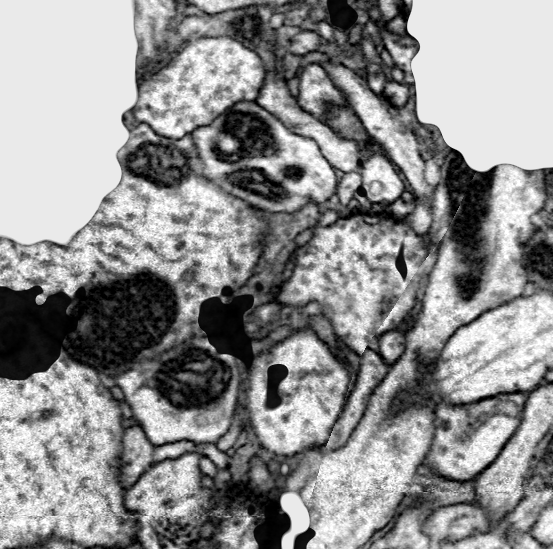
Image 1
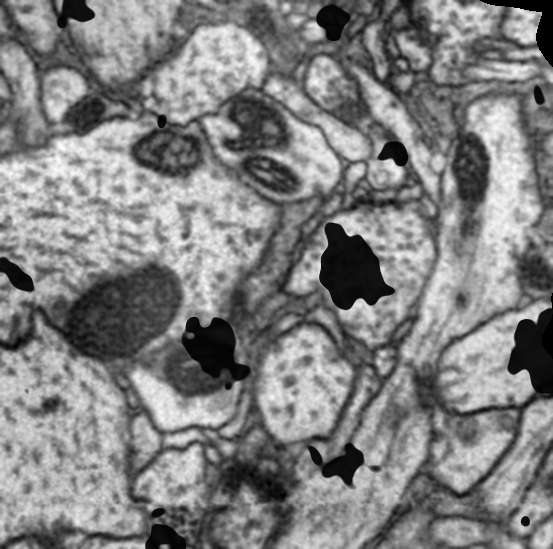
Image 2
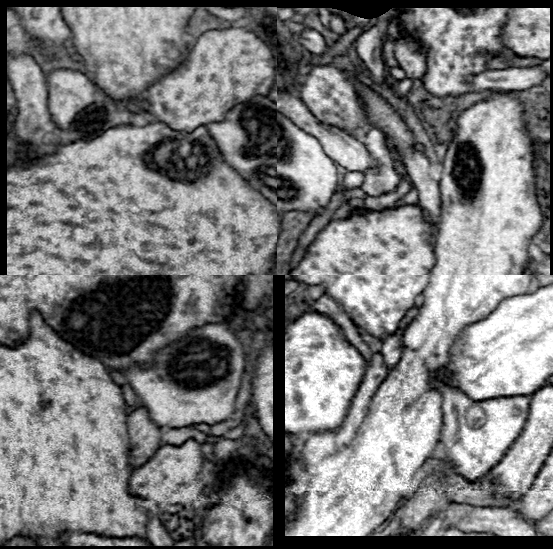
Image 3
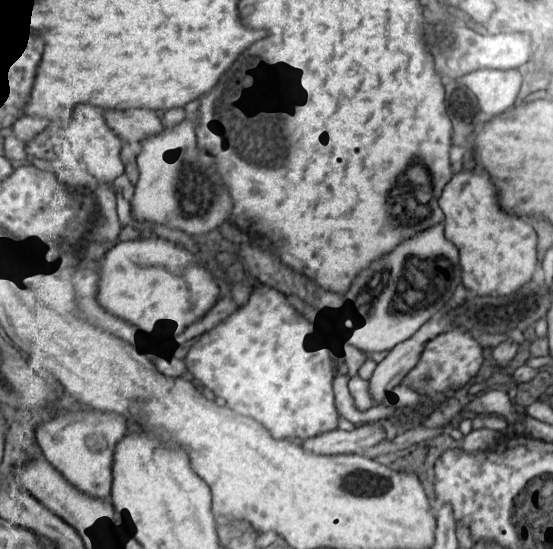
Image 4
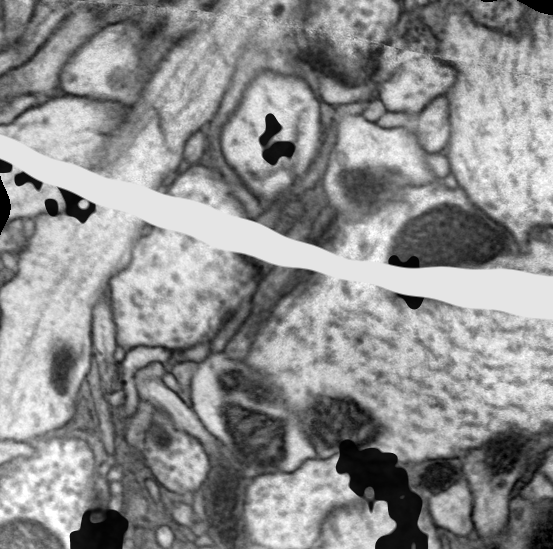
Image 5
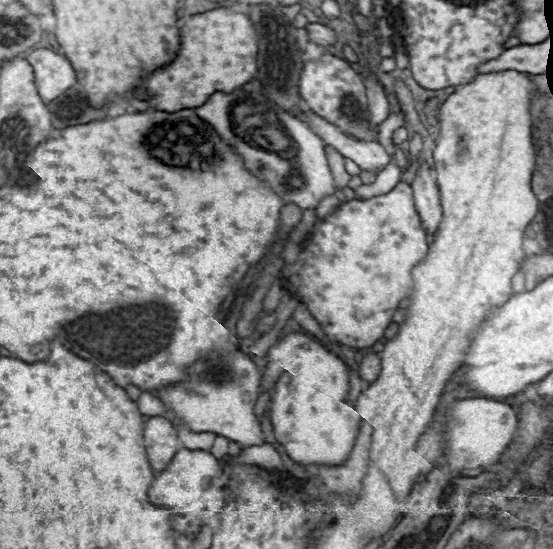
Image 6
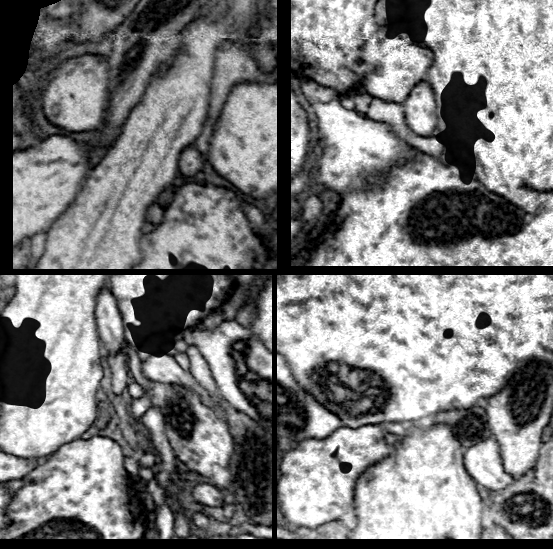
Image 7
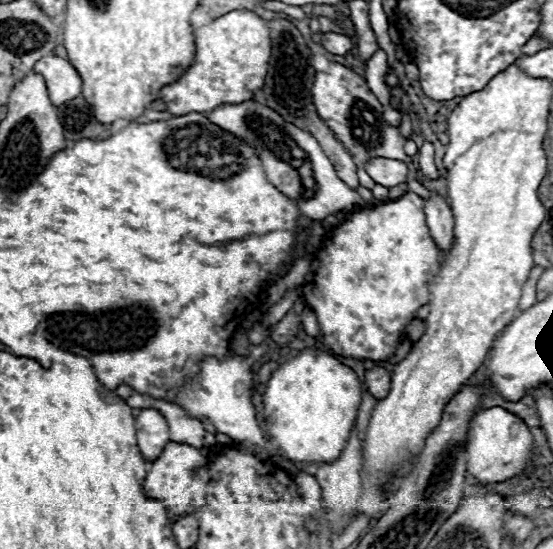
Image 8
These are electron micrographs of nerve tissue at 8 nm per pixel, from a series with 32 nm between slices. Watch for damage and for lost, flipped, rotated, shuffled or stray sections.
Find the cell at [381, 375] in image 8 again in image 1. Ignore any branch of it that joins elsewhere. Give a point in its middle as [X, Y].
[392, 345]

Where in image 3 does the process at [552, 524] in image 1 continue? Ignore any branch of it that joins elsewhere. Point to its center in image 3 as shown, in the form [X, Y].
[550, 526]

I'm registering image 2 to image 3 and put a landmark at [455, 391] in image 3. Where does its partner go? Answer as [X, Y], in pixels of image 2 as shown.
[447, 404]

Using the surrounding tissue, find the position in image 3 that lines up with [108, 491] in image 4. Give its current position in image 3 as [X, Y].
[523, 398]

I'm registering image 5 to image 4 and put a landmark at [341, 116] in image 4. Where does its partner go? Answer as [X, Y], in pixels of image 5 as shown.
[428, 359]

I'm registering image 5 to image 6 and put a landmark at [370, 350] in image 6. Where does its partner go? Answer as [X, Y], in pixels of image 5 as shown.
[193, 161]

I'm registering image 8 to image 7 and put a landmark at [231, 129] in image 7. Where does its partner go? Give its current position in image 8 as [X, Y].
[338, 412]

